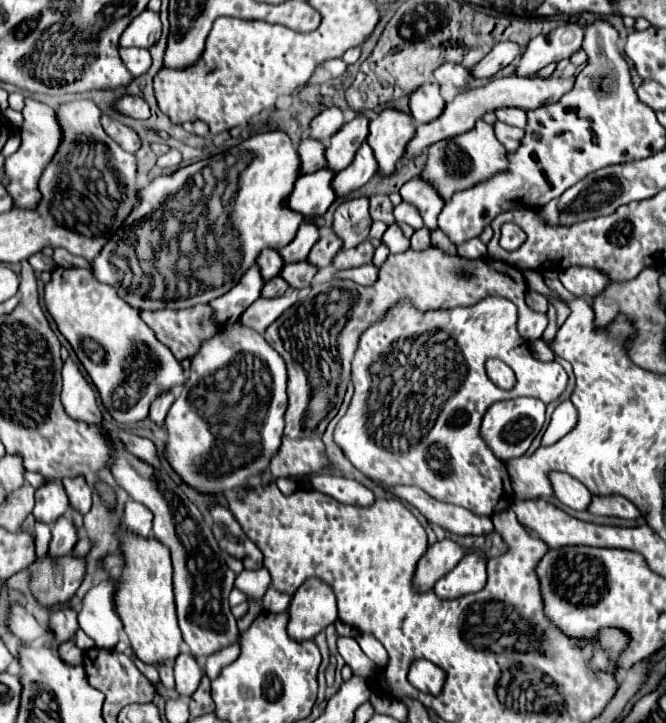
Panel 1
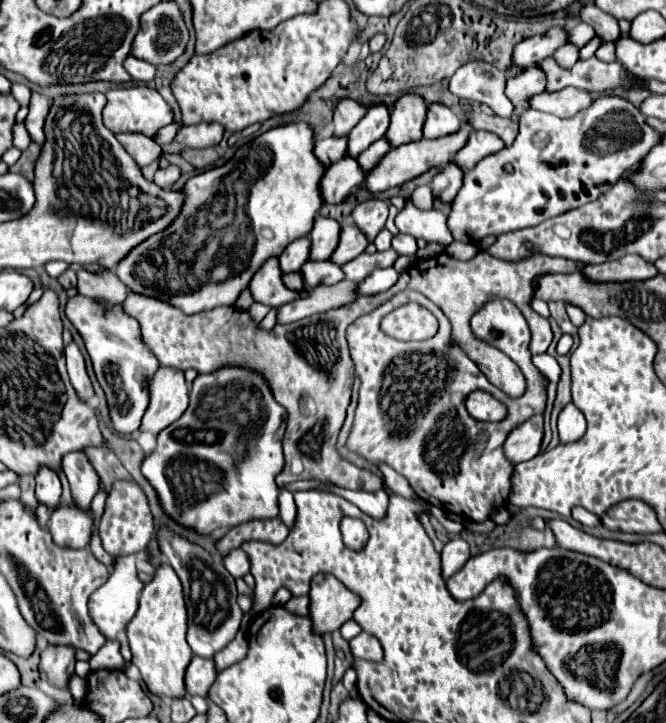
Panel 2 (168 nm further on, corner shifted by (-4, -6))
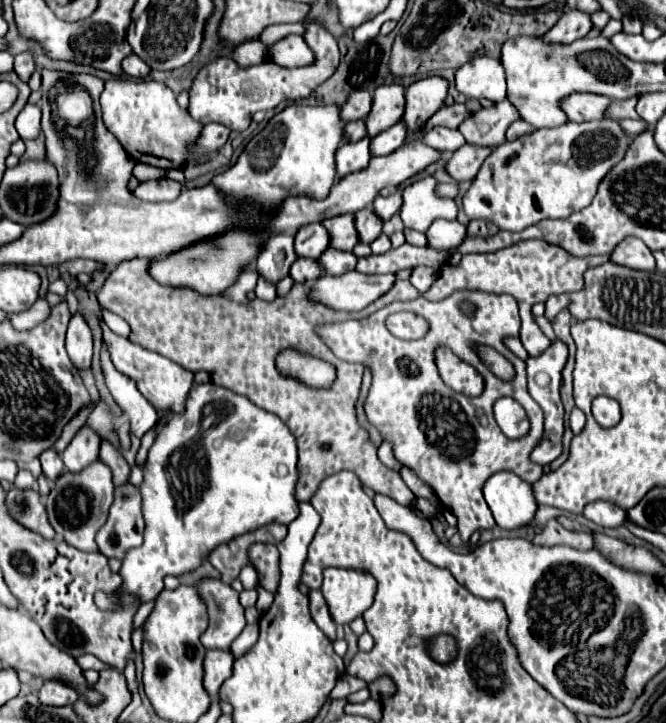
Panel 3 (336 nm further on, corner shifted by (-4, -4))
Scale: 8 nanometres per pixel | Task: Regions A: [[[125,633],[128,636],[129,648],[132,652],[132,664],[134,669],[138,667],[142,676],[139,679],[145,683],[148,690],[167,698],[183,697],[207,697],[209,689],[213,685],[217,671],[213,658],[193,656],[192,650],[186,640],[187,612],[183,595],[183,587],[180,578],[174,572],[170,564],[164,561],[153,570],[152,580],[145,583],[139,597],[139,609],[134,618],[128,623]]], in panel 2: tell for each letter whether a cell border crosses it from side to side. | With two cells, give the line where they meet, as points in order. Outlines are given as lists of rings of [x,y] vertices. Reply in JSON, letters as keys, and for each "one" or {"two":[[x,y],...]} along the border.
{"A":{"two":[[193,656],[189,660],[183,676],[186,694]]}}

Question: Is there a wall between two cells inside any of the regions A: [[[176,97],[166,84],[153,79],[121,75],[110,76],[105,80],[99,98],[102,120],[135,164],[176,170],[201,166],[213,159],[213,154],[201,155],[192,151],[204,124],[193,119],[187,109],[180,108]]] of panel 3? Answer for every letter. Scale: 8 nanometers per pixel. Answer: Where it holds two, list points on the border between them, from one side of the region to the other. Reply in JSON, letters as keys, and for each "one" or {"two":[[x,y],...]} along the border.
{"A":"one"}

